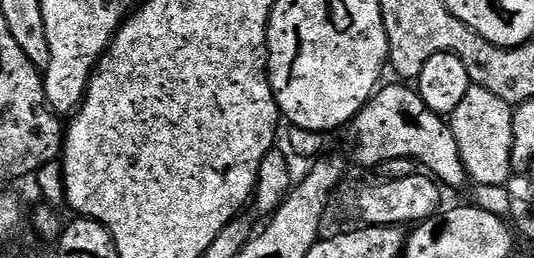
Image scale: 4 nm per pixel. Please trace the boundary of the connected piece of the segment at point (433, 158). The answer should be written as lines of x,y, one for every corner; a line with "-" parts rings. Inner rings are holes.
402,81
393,82
379,86
361,113
352,120
355,161
362,167
377,169
384,161
408,157
415,159
419,168
429,172
443,188
467,185
464,161
449,122
428,109
413,86

